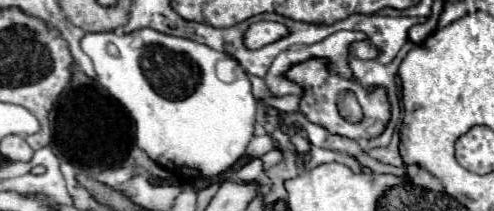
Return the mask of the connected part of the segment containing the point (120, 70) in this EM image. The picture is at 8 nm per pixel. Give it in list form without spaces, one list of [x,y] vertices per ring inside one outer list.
[[[137,30],[123,36],[117,36],[115,32],[87,34],[81,48],[95,64],[97,82],[133,116],[135,144],[161,168],[185,178],[213,178],[229,170],[245,154],[253,136],[257,100],[243,68],[239,68],[239,78],[233,84],[225,84],[215,76],[215,64],[219,58],[225,58],[223,52],[157,30]]]

